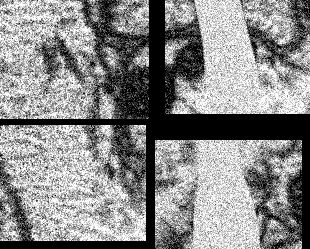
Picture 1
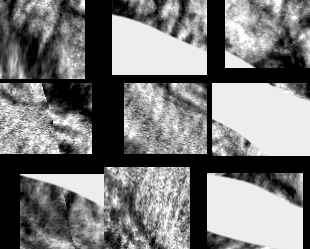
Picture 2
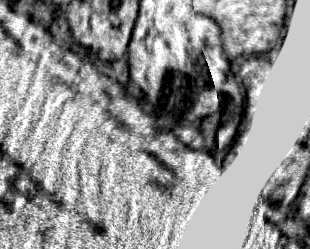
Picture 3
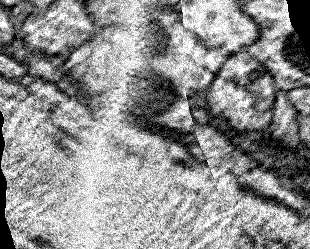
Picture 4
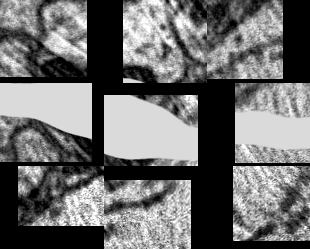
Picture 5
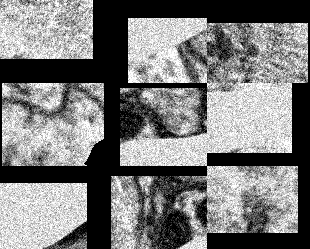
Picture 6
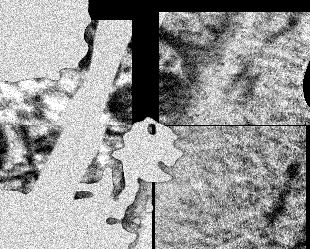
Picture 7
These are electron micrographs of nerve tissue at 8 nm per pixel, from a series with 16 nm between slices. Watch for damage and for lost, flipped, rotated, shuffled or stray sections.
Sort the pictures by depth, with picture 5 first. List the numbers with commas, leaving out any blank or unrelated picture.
5, 2, 3, 1, 4, 7, 6

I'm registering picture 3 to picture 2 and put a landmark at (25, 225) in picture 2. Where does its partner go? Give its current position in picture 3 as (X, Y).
(108, 97)

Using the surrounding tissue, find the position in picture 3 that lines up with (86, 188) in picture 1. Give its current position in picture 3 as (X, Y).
(70, 106)

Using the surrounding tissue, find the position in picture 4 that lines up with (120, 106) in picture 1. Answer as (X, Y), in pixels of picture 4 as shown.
(135, 122)

